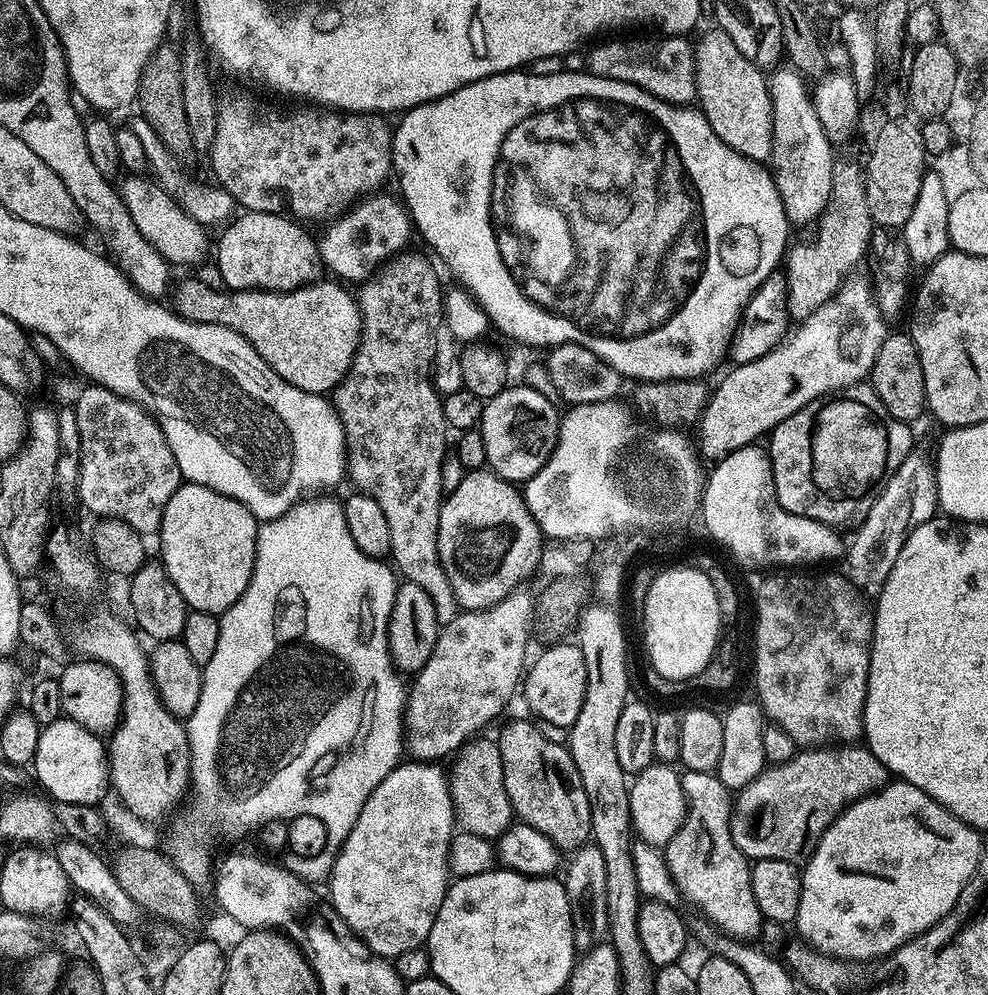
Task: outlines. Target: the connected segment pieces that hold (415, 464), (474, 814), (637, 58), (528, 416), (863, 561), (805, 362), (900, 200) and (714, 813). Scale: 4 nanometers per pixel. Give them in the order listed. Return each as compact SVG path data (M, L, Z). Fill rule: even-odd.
M407 256L397 259L387 269L389 272L384 277L381 275L379 278L374 278L359 287L361 288L360 292L358 291L360 316L364 319L364 326L360 335L360 347L356 349L356 356L352 360L350 370L344 376L344 381L334 389L334 407L336 412L339 413L340 421L344 426L346 470L350 475L350 480L356 483L355 487L359 491L364 492L370 498L374 498L374 502L378 502L378 506L382 506L382 514L386 514L386 523L390 526L391 563L394 565L395 571L404 580L414 582L414 586L422 586L422 590L426 590L426 594L430 594L430 602L434 602L434 614L438 614L438 622L443 626L454 622L456 616L462 611L458 598L454 596L454 586L450 586L450 578L446 578L446 570L442 570L442 562L438 558L438 518L440 517L440 505L442 503L442 493L444 492L444 487L442 486L442 462L446 455L444 447L448 444L450 432L444 423L442 396L436 391L433 384L433 364L436 350L435 334L438 333L440 324L445 323L444 296L442 295L442 289L440 290L440 280L436 277L436 272L432 269L431 262L423 260L420 256Z
M486 742L476 749L463 753L463 760L451 777L452 804L456 807L456 819L459 827L465 832L473 832L482 838L495 841L514 824L514 813L510 794L506 792L502 754L499 743Z
M652 34L656 36L632 36L629 40L608 40L605 44L596 44L592 49L586 52L586 68L593 76L605 76L611 80L618 82L630 82L634 86L638 86L642 90L646 90L650 94L654 94L658 99L666 101L668 104L677 104L679 106L688 106L696 100L696 53L691 43L687 44L684 36L665 36L663 34Z
M507 386L484 405L479 432L485 440L487 467L503 480L526 482L551 458L560 437L558 408L527 386Z
M913 454L907 456L902 466L895 474L888 477L886 490L870 506L870 514L855 529L852 544L847 545L846 575L861 593L873 592L879 594L884 589L884 583L894 570L894 562L898 562L898 554L902 554L902 546L906 538L922 522L933 519L938 512L936 498L936 474L933 465L927 460Z
M845 283L824 306L801 321L796 334L794 332L770 354L752 363L735 365L718 388L713 389L697 427L696 448L705 461L717 462L744 446L753 445L760 434L771 433L773 428L797 413L802 406L838 389L859 384L871 375L874 358L888 335L888 326L876 306L871 287L867 283L852 283Z
M910 114L891 117L871 143L864 173L867 186L867 201L870 203L873 223L883 228L902 228L914 210L926 171L926 153L921 144L919 121Z
M689 772L681 775L682 790L688 800L688 815L684 817L684 825L670 838L670 842L663 849L664 857L668 863L672 877L679 885L683 897L693 900L701 908L703 915L724 932L731 936L737 936L739 940L751 941L752 936L760 932L762 917L758 910L758 902L754 902L754 890L752 889L752 869L747 856L738 850L738 846L732 837L732 806L733 793L725 784L716 777L715 772Z

